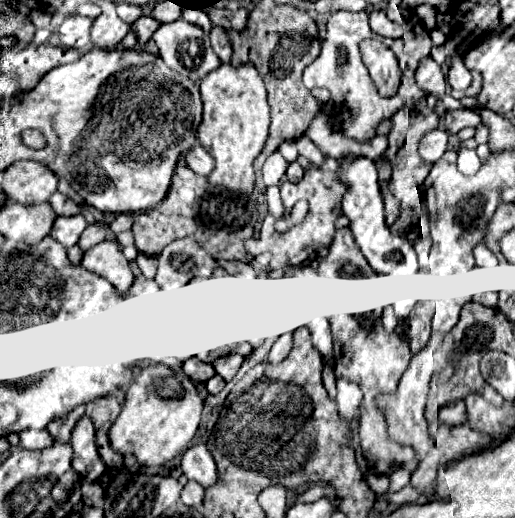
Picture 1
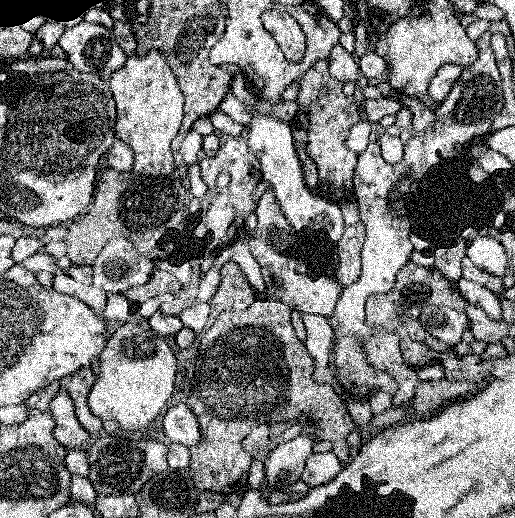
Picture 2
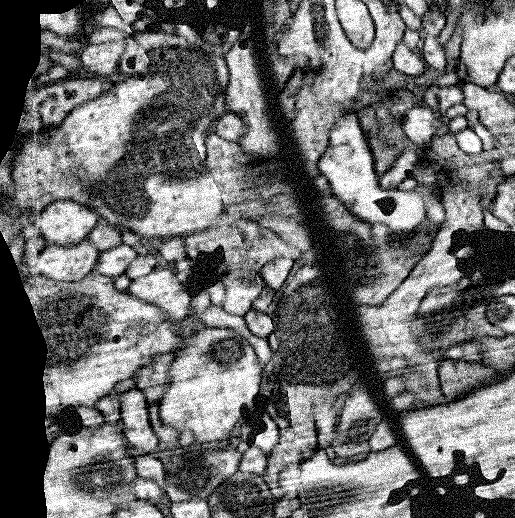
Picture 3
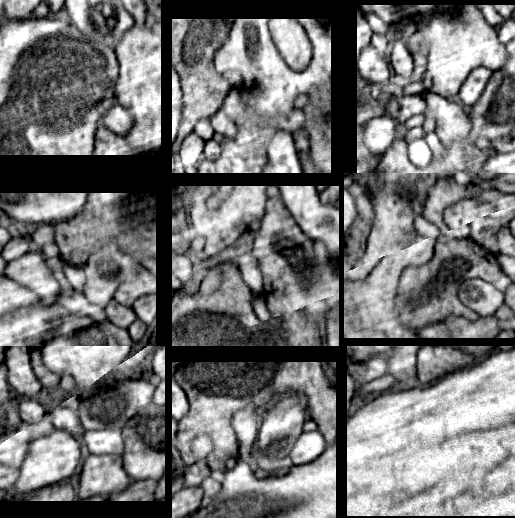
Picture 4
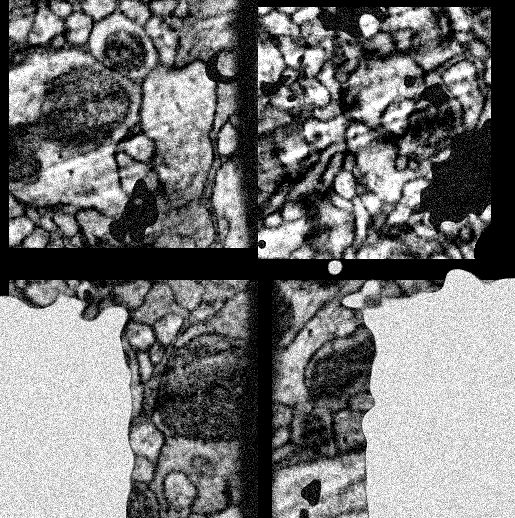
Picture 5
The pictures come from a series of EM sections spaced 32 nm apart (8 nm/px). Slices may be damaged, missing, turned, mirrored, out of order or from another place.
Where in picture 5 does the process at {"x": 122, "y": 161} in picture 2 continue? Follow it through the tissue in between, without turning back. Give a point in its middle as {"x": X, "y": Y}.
{"x": 141, "y": 148}

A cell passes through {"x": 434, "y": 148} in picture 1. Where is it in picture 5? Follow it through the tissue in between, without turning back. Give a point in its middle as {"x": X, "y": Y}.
{"x": 294, "y": 151}

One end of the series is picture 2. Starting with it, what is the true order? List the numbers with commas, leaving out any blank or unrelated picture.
2, 1, 4, 3, 5

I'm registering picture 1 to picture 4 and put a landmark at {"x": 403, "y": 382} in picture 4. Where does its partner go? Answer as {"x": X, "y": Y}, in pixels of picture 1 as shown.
{"x": 422, "y": 496}

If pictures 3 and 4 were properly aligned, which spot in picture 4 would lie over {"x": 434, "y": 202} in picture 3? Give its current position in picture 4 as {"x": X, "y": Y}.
{"x": 366, "y": 202}

